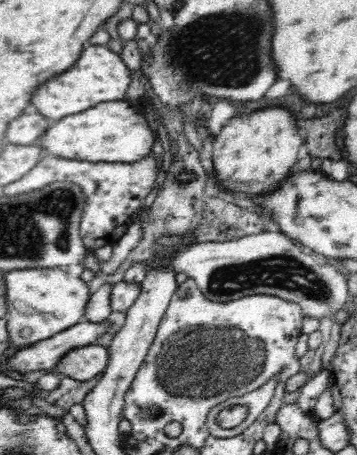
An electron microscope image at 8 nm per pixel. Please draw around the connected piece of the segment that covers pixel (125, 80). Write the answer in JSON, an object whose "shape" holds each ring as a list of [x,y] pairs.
{"shape":[[[92,45],[82,51],[72,69],[66,69],[62,75],[56,75],[38,87],[38,91],[34,91],[34,99],[30,97],[29,103],[45,118],[58,120],[72,113],[82,113],[98,103],[125,99],[130,83],[130,69],[121,57],[105,46]]]}

